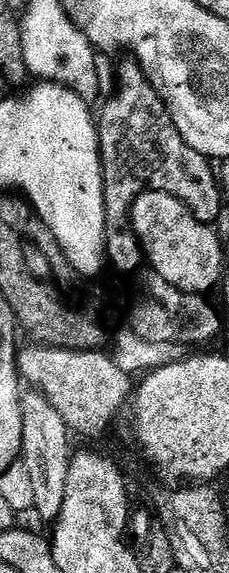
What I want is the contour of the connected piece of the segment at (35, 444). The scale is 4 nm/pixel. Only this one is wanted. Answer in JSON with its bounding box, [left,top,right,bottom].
[21,393,74,524]

